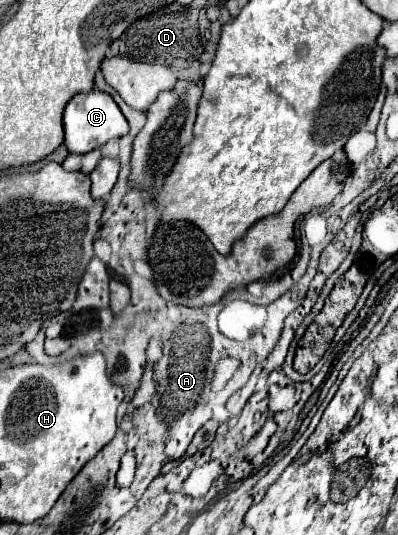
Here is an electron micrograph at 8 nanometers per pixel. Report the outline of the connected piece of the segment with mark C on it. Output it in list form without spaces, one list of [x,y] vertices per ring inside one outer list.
[[[90,91],[86,95],[76,95],[64,109],[64,145],[68,153],[88,153],[96,147],[102,147],[114,137],[122,137],[128,133],[128,123],[108,93]]]

